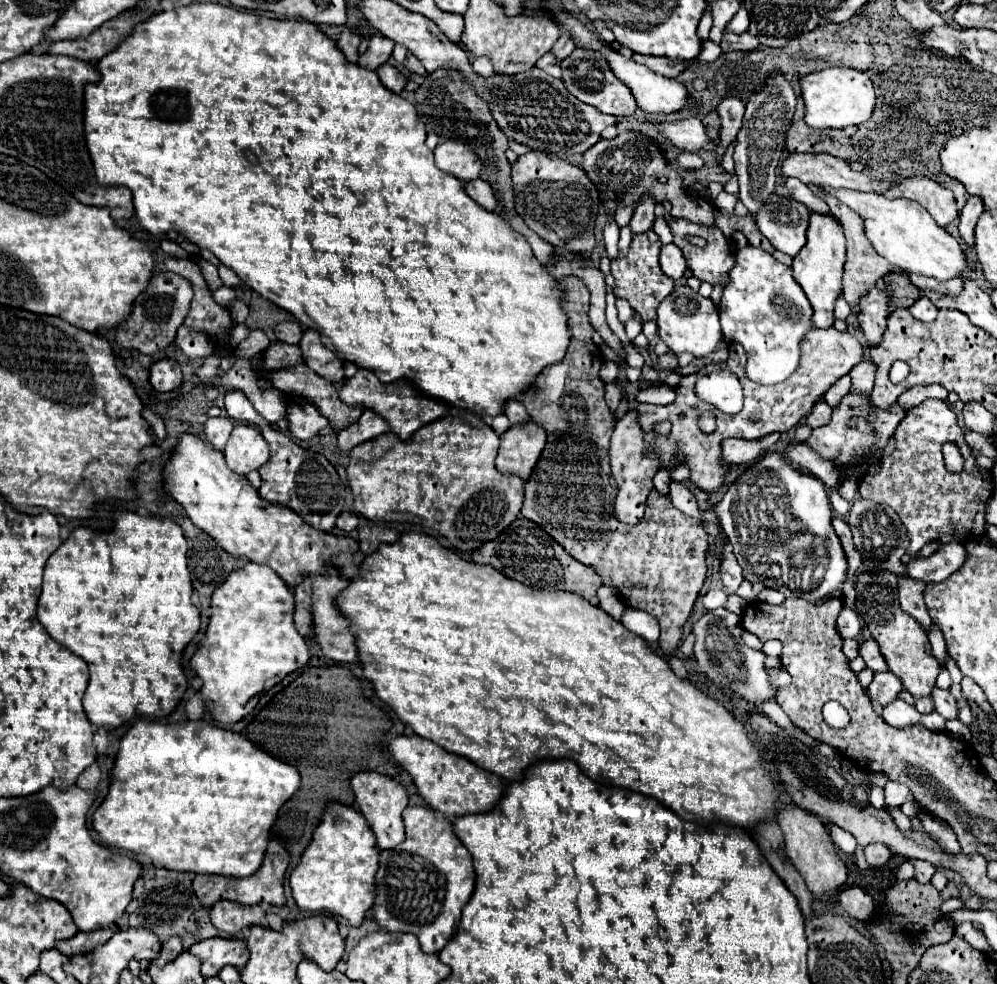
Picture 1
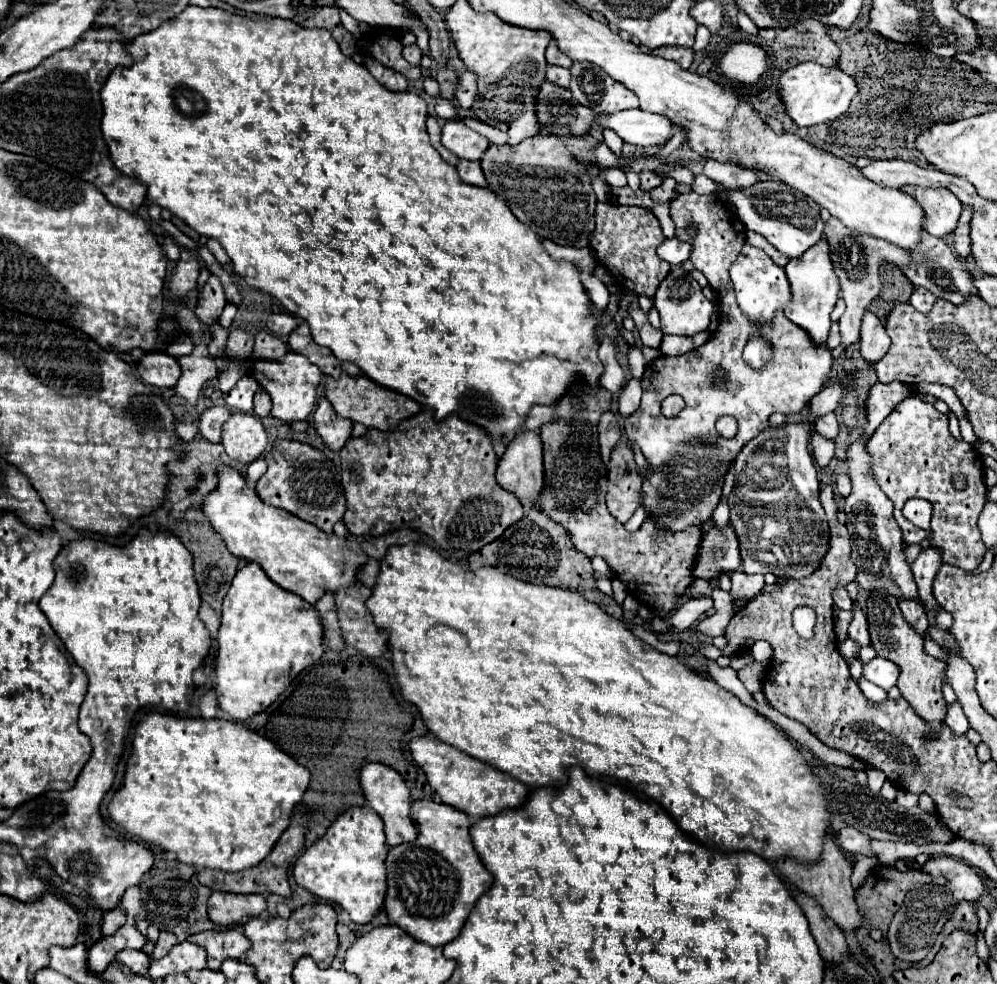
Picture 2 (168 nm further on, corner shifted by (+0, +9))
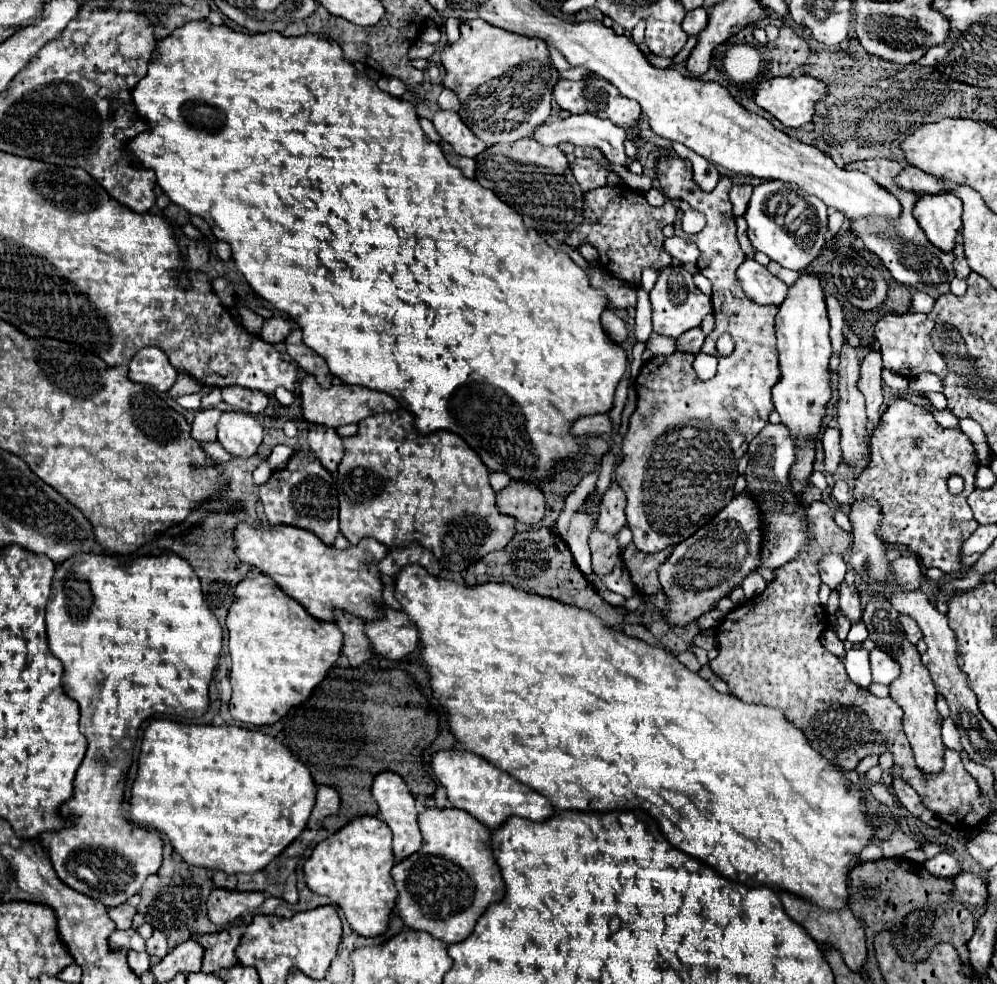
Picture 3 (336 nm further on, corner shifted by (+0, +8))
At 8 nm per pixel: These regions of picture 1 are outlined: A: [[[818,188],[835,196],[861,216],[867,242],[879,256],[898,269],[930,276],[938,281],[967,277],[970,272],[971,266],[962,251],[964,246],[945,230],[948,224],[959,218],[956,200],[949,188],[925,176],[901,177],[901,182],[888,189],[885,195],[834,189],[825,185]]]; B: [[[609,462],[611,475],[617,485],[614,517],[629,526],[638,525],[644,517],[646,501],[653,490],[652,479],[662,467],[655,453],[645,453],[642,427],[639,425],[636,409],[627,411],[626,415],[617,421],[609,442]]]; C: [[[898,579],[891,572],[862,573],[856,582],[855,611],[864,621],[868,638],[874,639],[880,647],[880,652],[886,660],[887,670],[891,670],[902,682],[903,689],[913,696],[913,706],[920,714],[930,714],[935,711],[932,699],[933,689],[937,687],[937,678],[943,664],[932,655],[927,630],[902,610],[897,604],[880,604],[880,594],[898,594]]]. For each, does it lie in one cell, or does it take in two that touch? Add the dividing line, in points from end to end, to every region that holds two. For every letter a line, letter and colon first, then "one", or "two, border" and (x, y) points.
A: two, border (884, 195), (890, 198), (905, 197), (916, 201), (944, 228)
B: one
C: one

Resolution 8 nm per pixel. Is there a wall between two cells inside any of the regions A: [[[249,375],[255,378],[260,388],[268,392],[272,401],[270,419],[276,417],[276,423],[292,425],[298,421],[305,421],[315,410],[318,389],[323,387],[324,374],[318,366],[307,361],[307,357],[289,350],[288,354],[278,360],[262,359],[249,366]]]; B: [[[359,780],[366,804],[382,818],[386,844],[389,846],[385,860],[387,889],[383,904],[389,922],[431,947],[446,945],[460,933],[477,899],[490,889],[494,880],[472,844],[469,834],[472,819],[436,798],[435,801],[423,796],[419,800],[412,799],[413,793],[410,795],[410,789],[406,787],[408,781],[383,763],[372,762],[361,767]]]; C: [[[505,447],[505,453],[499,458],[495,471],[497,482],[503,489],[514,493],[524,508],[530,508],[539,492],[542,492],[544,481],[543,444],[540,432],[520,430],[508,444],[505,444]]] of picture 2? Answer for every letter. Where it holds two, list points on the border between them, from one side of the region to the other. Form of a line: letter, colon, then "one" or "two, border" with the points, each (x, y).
A: one
B: two, border (412, 799), (410, 817), (416, 835), (410, 841), (389, 847)
C: one

